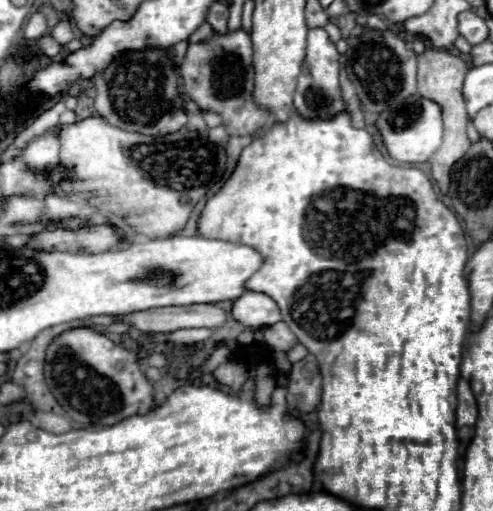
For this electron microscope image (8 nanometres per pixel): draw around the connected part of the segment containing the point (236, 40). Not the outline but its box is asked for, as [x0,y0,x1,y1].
[180,31,268,135]

